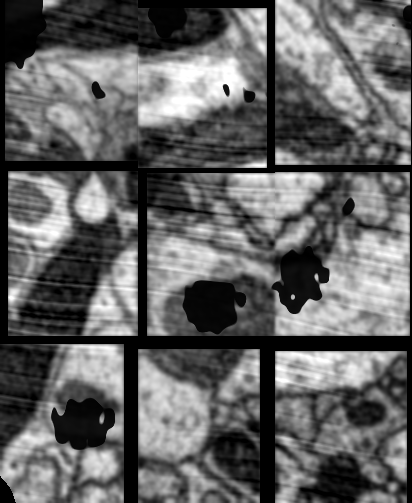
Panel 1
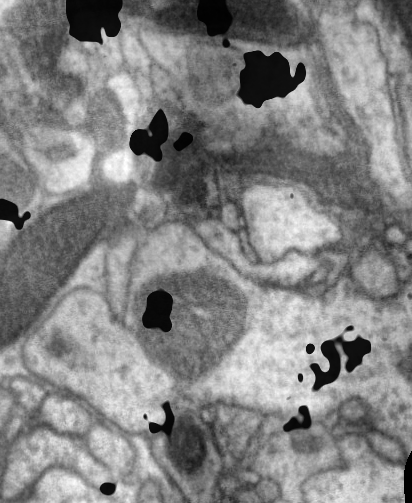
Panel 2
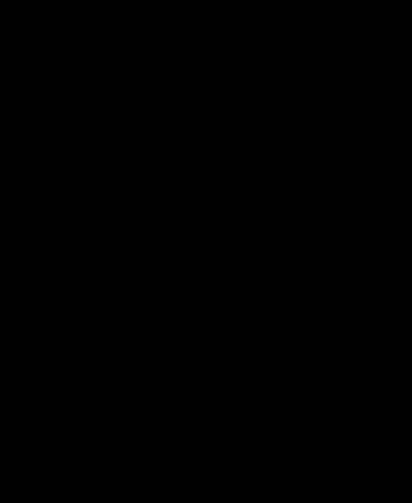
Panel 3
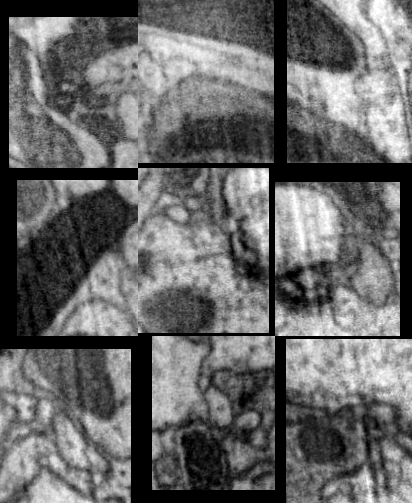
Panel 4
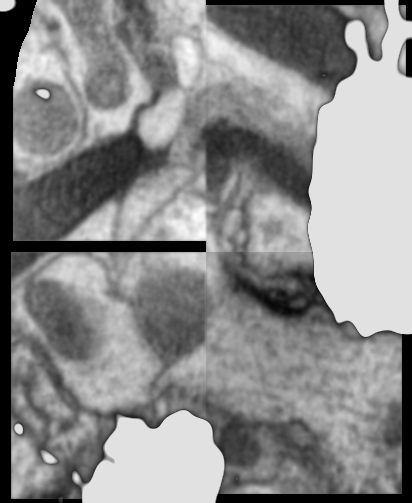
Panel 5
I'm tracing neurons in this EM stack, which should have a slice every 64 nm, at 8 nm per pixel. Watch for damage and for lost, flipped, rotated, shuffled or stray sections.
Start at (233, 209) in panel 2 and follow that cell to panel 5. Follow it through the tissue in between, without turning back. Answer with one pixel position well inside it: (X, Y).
(231, 223)

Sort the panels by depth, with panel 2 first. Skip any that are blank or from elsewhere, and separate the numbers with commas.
2, 1, 5, 4

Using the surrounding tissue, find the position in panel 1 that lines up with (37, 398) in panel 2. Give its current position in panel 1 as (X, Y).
(74, 458)

